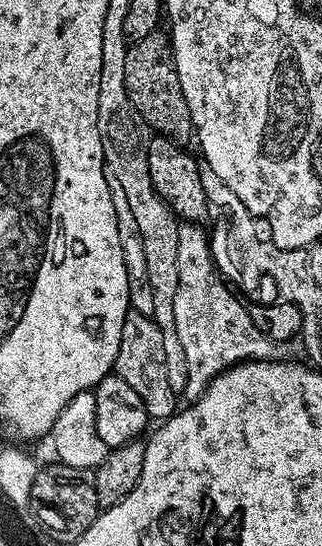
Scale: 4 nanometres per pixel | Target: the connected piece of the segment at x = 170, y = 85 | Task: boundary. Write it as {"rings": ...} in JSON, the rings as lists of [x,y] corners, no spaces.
{"rings":[[[159,28],[151,32],[151,36],[143,36],[143,40],[130,45],[127,52],[127,96],[154,135],[174,140],[194,137],[187,96],[183,96],[177,70],[173,67],[173,44],[164,29]]]}

